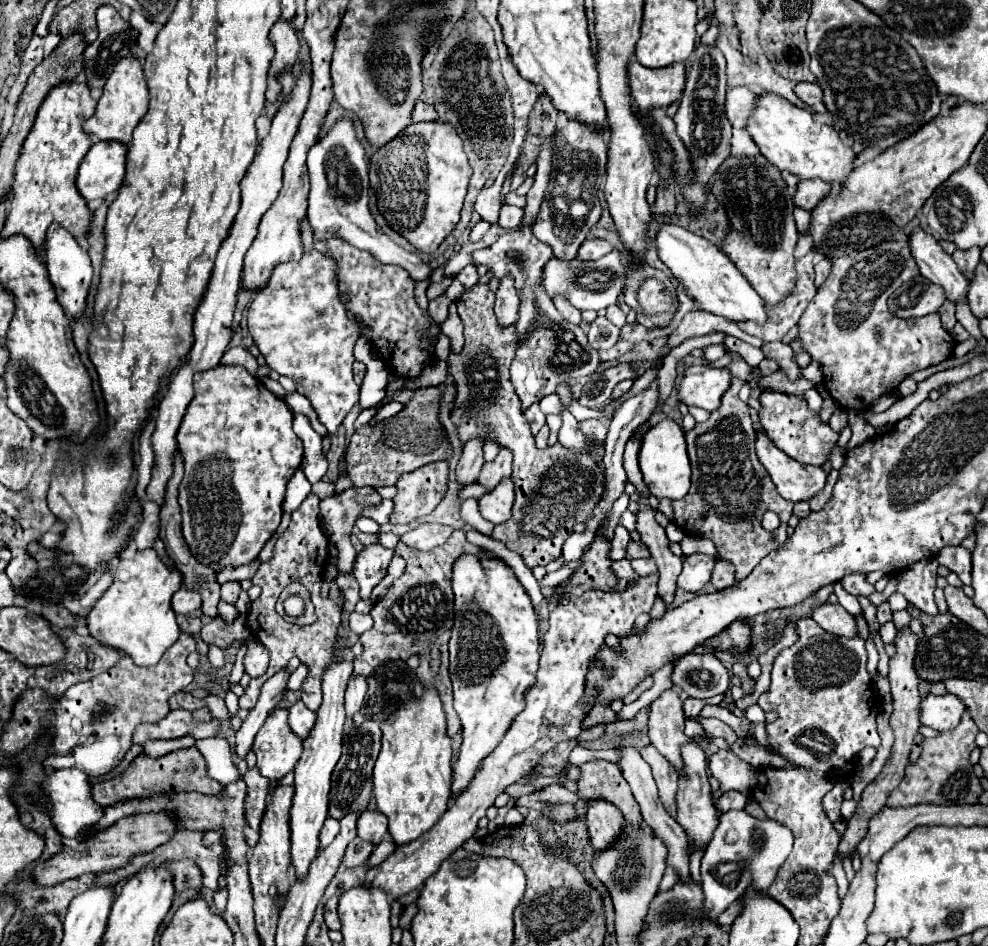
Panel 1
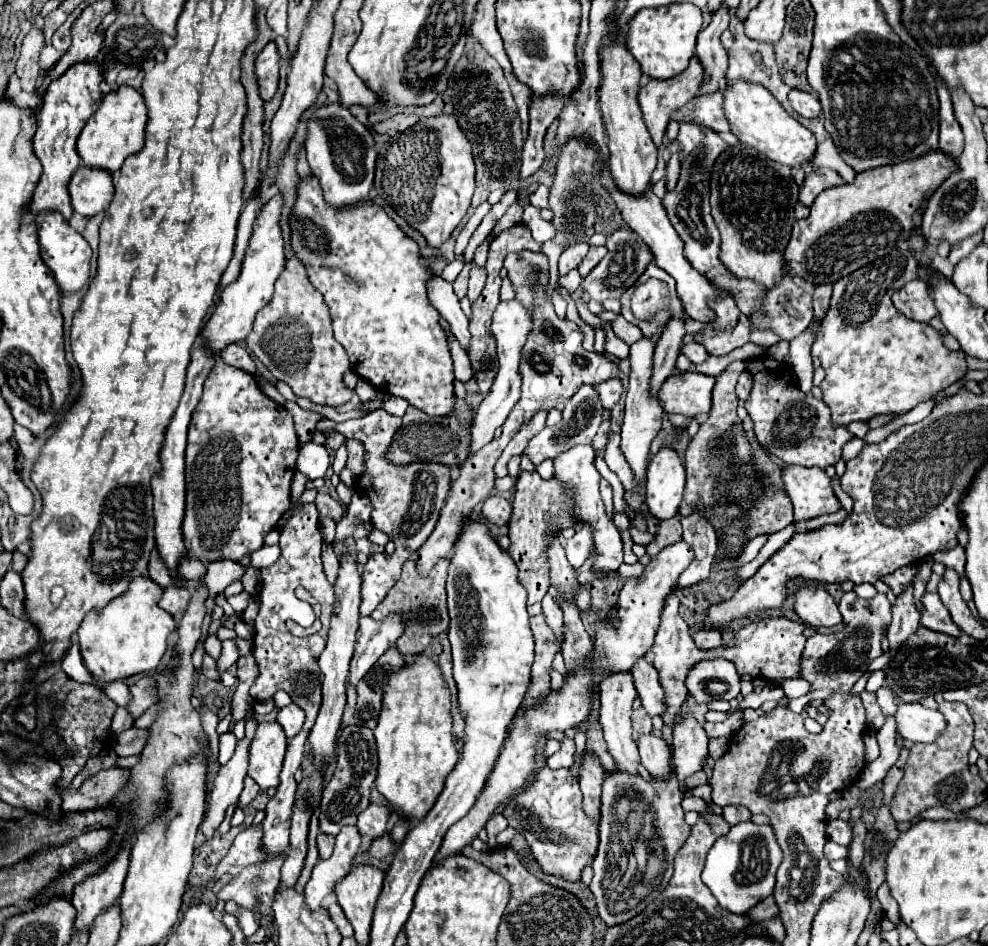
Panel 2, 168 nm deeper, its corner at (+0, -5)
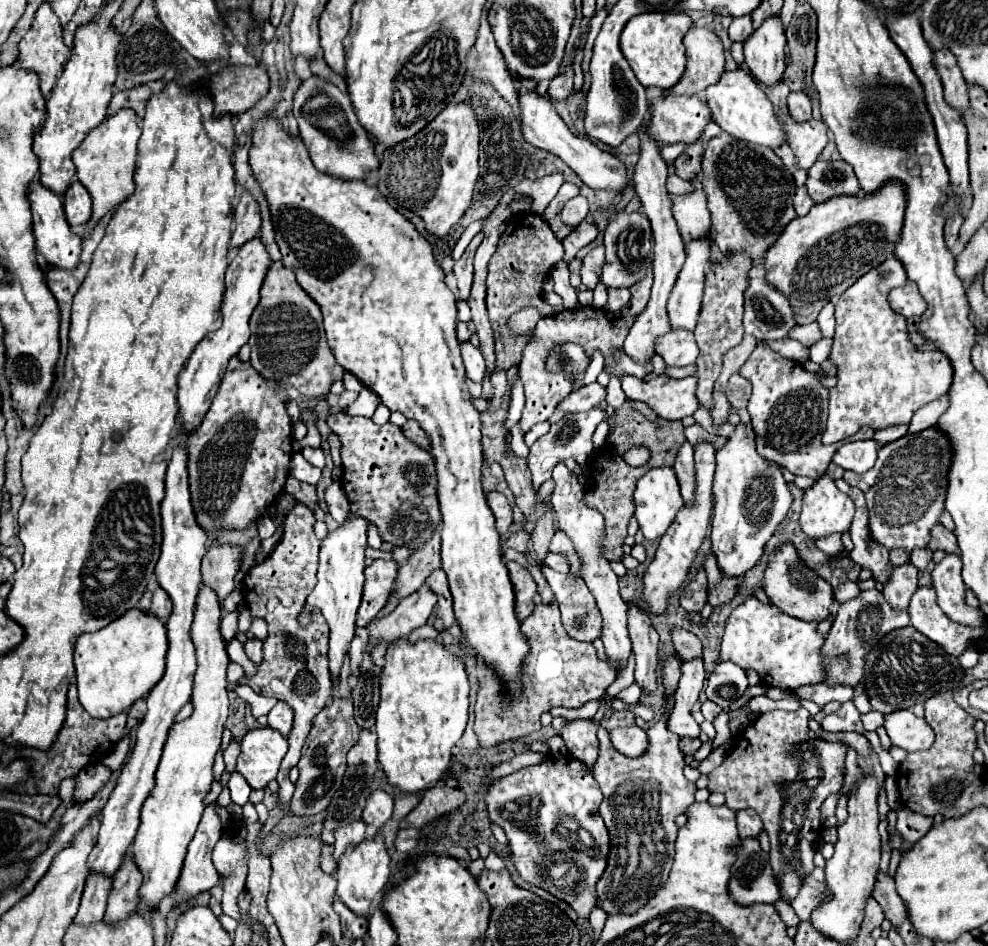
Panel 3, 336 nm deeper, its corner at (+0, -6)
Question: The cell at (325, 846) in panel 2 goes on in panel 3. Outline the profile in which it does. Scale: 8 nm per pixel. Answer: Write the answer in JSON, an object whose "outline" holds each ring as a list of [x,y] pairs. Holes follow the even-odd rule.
{"outline":[[[328,844],[322,846],[322,862],[320,862],[320,866],[328,874],[336,870],[336,864],[334,864],[334,858],[332,858],[332,846],[328,846]]]}

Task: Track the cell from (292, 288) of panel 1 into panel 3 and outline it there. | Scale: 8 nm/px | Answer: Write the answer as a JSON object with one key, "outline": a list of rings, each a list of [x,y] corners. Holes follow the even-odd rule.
{"outline":[[[272,262],[260,296],[262,300],[250,318],[250,364],[266,380],[294,386],[302,396],[326,398],[330,386],[344,376],[344,370],[326,342],[320,306],[296,282],[296,274],[282,262]]]}

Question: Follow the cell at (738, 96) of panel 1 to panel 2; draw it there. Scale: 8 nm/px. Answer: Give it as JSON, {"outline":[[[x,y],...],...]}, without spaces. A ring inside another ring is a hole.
{"outline":[[[714,91],[710,95],[698,95],[692,101],[688,101],[686,105],[682,105],[680,109],[676,109],[672,119],[676,123],[698,123],[716,133],[730,131],[728,121],[724,117],[722,101],[724,101],[724,97],[720,91]]]}

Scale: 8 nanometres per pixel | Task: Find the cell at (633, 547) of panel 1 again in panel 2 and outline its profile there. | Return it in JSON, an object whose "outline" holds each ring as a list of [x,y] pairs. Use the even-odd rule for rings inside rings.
{"outline":[[[620,531],[620,537],[622,537],[622,543],[624,543],[624,563],[636,563],[638,557],[632,553],[630,533],[628,533],[628,531]]]}

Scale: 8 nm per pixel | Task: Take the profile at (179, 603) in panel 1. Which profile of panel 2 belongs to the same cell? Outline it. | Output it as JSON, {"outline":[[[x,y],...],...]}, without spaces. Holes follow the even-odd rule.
{"outline":[[[168,585],[168,589],[162,591],[158,607],[168,611],[170,615],[176,615],[180,611],[186,611],[190,597],[192,597],[192,593],[188,589],[178,589],[176,585]]]}

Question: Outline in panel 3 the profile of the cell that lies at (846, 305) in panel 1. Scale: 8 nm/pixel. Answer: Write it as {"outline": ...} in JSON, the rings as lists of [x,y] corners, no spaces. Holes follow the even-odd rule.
{"outline":[[[892,256],[884,260],[878,268],[872,268],[864,274],[858,282],[854,282],[842,296],[834,300],[836,304],[836,334],[832,342],[832,350],[828,360],[836,366],[838,384],[830,388],[830,414],[828,414],[828,428],[822,434],[824,444],[840,442],[852,434],[856,434],[862,426],[870,426],[874,430],[882,430],[896,424],[910,424],[912,416],[932,400],[938,400],[948,392],[952,386],[954,368],[952,362],[940,350],[920,352],[908,332],[906,318],[896,314],[888,304],[888,290],[906,284],[906,270],[904,266]]]}

